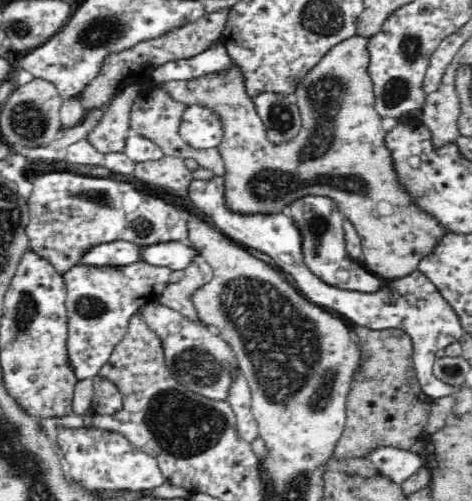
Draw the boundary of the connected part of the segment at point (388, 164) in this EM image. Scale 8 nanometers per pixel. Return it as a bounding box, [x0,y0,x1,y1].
[157,36,448,280]

